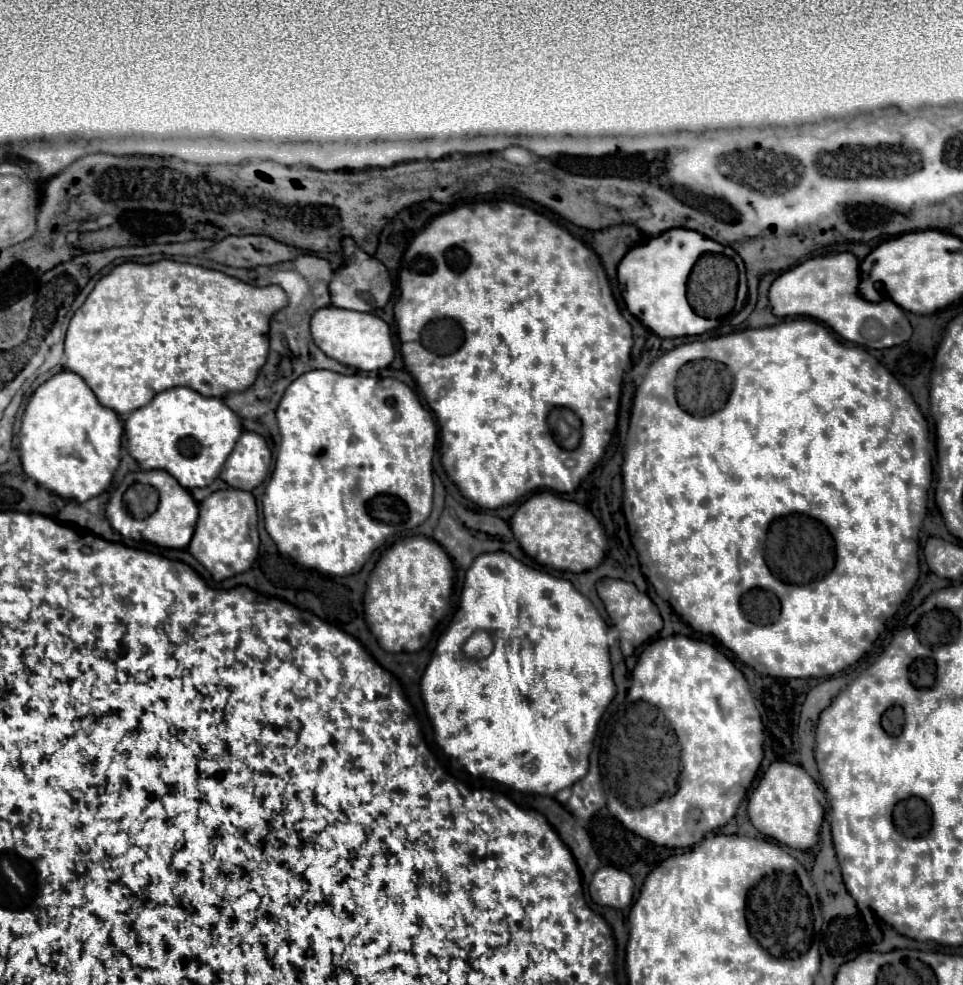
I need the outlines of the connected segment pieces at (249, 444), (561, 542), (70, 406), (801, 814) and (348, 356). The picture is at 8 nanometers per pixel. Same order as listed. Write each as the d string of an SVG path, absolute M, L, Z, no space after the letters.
M243 431L233 453L223 465L221 479L235 489L253 491L259 487L271 467L271 451L265 439L253 431Z
M541 491L521 503L511 517L511 529L529 557L559 571L583 573L595 569L605 555L605 533L593 513L575 501L553 495L551 491Z
M59 371L31 395L21 431L19 453L25 473L63 499L87 501L101 495L119 465L123 425L113 409L105 409L77 373Z
M773 761L761 775L753 795L749 797L747 813L755 829L791 849L809 849L819 839L819 827L825 815L825 793L807 775L801 765Z
M339 307L317 309L311 317L311 335L315 345L331 359L337 359L358 371L379 371L389 366L395 357L395 347L389 325L373 313L359 313Z

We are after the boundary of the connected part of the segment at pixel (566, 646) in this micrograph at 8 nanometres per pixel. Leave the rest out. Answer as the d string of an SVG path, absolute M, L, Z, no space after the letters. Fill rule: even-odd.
M495 551L495 553L481 553L473 559L471 567L465 573L465 583L463 591L459 597L459 609L455 611L447 631L441 635L437 647L435 647L431 663L427 665L423 677L421 677L421 693L425 701L425 709L429 713L429 719L435 729L435 741L437 745L453 759L459 761L463 769L467 769L475 777L487 777L493 781L499 781L503 785L509 785L517 791L523 793L539 793L539 795L555 795L557 791L571 787L575 781L585 777L587 767L589 767L589 753L591 753L591 743L597 733L597 723L615 697L615 683L611 677L611 663L609 663L609 641L607 641L608 625L601 619L597 609L593 609L591 601L583 597L571 581L553 577L549 573L537 571L521 561L517 561L513 555L507 551ZM475 631L487 631L493 641L495 641L495 653L481 661L471 661L465 659L463 655L463 643L467 641L469 635Z

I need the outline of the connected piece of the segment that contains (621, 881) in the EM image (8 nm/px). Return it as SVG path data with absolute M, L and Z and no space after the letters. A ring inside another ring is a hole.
M601 867L593 875L589 895L591 901L597 905L625 909L633 901L633 879L621 869Z

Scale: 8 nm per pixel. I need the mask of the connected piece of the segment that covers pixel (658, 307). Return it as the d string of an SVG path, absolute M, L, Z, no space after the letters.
M669 229L657 237L651 237L647 243L633 247L621 259L617 279L623 289L627 309L659 337L675 339L685 335L701 335L713 329L713 321L697 317L697 313L689 309L685 297L685 281L689 277L689 269L693 267L693 261L701 257L701 253L721 253L721 245L691 229Z

